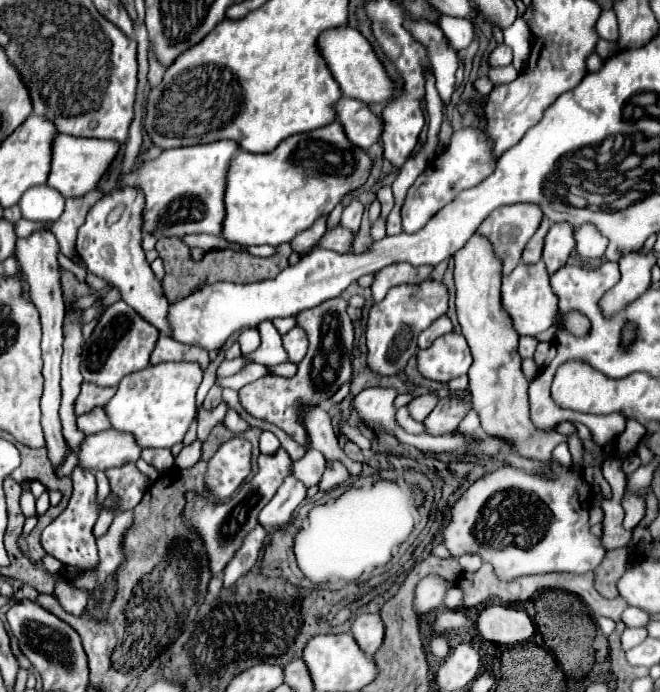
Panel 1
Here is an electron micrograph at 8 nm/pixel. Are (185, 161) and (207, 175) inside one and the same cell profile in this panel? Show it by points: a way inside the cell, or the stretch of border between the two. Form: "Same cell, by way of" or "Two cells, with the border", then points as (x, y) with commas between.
Same cell, by way of (196, 169)

